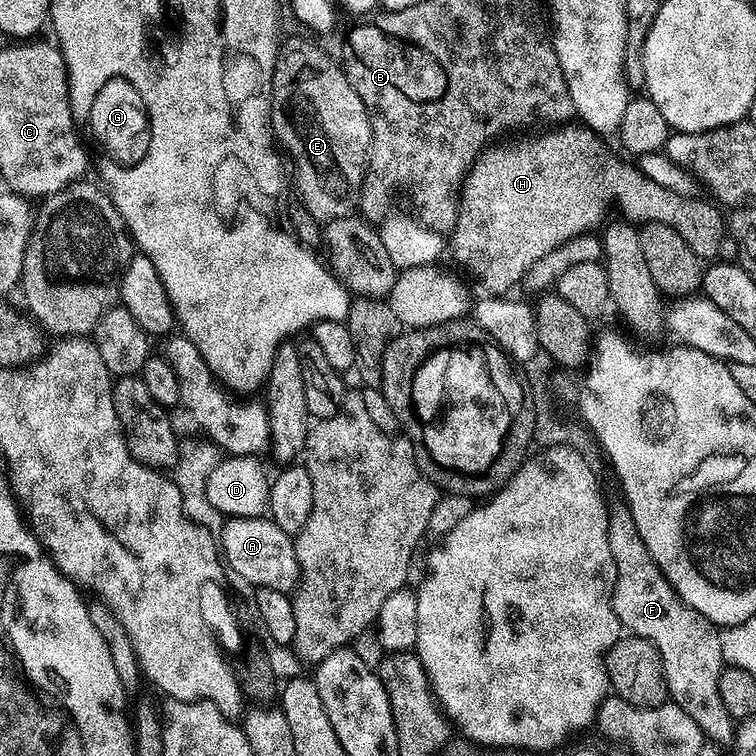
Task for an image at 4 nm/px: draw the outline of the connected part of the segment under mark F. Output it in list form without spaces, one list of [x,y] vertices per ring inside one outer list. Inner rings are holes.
[[[623,510],[609,517],[608,545],[616,564],[611,606],[620,620],[621,629],[631,635],[646,638],[658,650],[664,663],[664,677],[668,683],[671,703],[684,700],[692,708],[692,700],[700,704],[696,716],[708,716],[704,708],[712,708],[720,697],[720,675],[725,667],[720,641],[721,629],[698,610],[687,608],[674,594],[668,579],[654,562],[650,550],[642,542],[634,526],[634,518]]]

